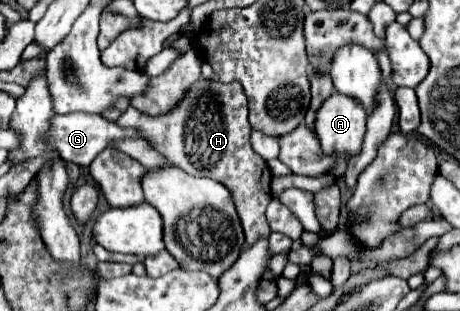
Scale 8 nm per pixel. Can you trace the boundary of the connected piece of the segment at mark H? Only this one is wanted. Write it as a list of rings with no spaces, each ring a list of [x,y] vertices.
[[[199,81],[183,99],[165,115],[145,115],[135,107],[129,107],[119,119],[117,125],[123,127],[141,127],[143,137],[165,155],[171,165],[181,167],[189,175],[211,177],[221,181],[233,193],[237,213],[247,237],[247,243],[253,243],[257,235],[271,233],[265,221],[265,207],[271,201],[271,171],[267,163],[251,149],[249,143],[249,119],[247,119],[247,97],[239,81],[221,83],[221,81]]]

